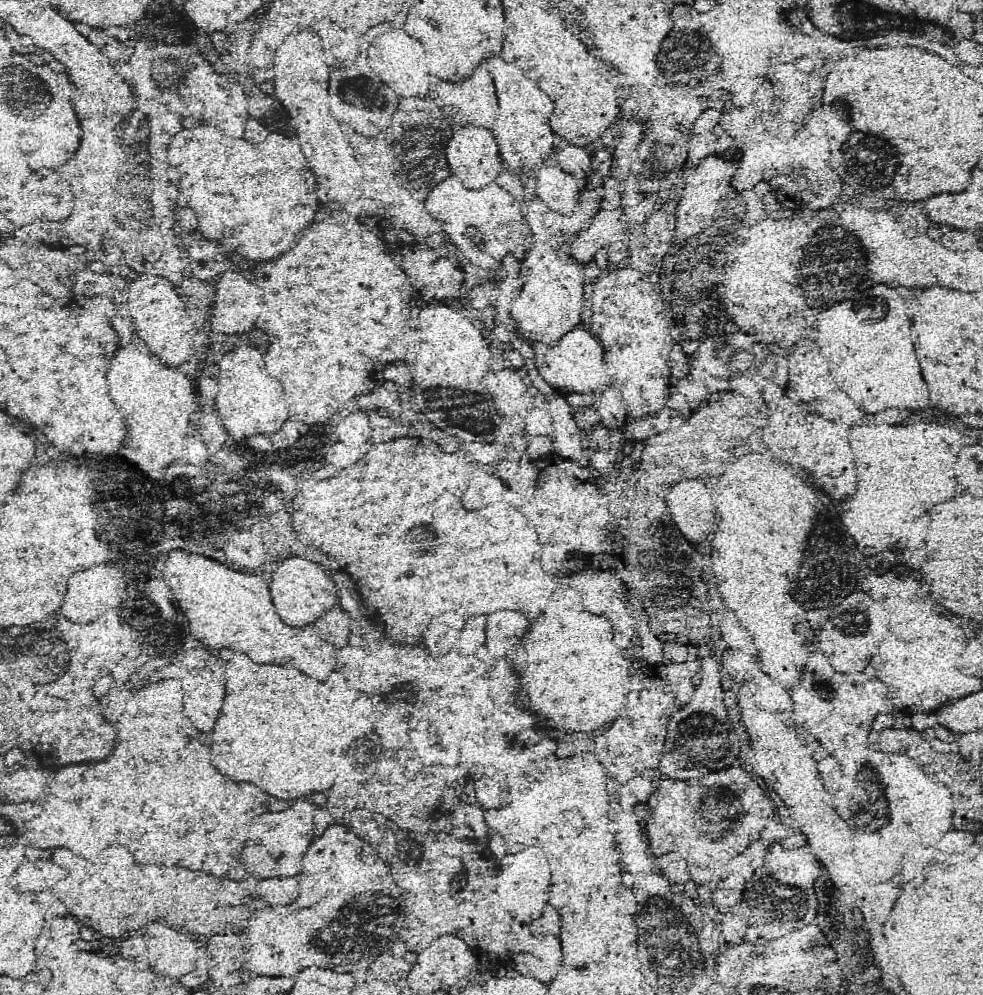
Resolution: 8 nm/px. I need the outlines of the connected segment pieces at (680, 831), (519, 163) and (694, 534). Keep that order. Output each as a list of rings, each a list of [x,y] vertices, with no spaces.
[[[732,765],[692,781],[660,779],[658,809],[648,821],[648,839],[654,855],[680,853],[686,859],[690,881],[696,883],[700,905],[710,899],[714,883],[722,873],[722,865],[756,841],[774,815],[774,805],[750,775]]]
[[[490,57],[488,69],[496,91],[496,119],[490,129],[498,141],[502,161],[510,169],[530,169],[542,163],[552,151],[548,127],[552,101],[544,91],[540,91],[540,87],[536,87],[528,77],[524,77],[514,65],[506,63],[502,57]]]
[[[700,479],[676,483],[668,493],[668,511],[690,545],[700,545],[708,537],[714,523],[714,505]]]

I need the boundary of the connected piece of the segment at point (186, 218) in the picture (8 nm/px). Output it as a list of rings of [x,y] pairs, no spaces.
[[[182,207],[182,209],[178,211],[176,221],[178,221],[184,229],[194,229],[194,227],[198,227],[198,219],[196,219],[194,211],[192,211],[192,209],[188,209],[188,207]]]

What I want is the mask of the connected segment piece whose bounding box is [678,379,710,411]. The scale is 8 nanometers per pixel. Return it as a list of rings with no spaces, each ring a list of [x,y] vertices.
[[[688,379],[678,381],[678,393],[682,393],[682,395],[684,395],[686,405],[688,405],[688,409],[690,409],[690,411],[700,403],[700,399],[704,399],[706,395],[710,395],[710,392],[706,387],[696,385],[696,383],[690,383]]]

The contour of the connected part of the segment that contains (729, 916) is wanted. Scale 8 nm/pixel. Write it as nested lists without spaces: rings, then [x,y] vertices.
[[[726,913],[726,915],[722,915],[720,933],[722,933],[722,939],[724,939],[728,945],[740,943],[742,937],[744,937],[744,931],[746,931],[746,925],[742,923],[742,919],[740,919],[736,913]]]

